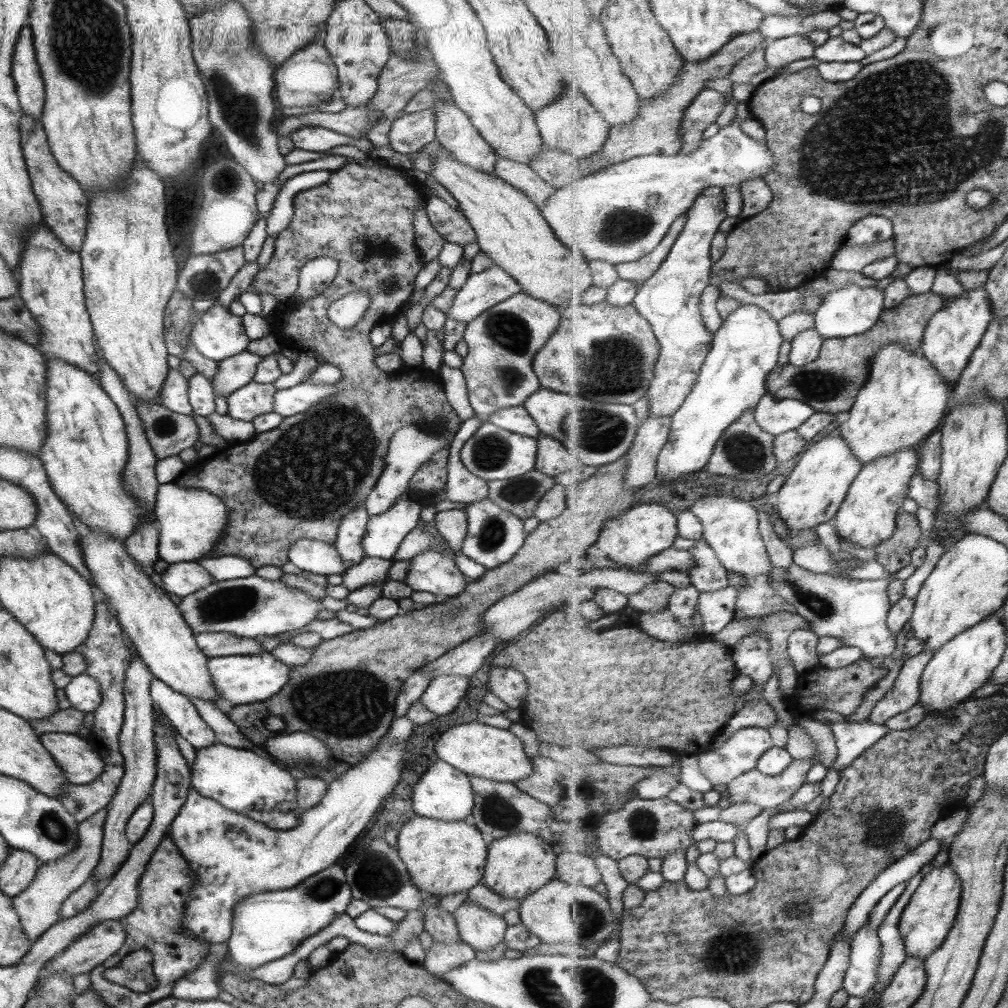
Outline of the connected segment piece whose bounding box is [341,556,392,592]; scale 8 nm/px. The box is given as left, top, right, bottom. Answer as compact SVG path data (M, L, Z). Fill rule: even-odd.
M365 557L356 564L347 567L341 574L342 583L350 592L364 584L373 581L383 581L392 560L383 560L379 557Z

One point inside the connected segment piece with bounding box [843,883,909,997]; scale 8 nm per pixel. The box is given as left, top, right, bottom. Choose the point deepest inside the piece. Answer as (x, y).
(867, 948)

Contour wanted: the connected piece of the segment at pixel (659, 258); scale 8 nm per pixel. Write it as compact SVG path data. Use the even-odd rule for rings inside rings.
M687 213L681 215L672 225L670 231L665 235L661 244L649 255L644 256L637 262L625 262L615 266L619 277L624 280L635 282L642 286L665 262L667 255L671 252L675 241L679 238L688 220Z

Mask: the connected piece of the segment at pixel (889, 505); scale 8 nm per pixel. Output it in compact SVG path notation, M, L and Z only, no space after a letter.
M914 444L864 465L834 518L833 525L840 537L861 547L875 548L894 535L898 527L898 514L909 496L911 481L920 472L918 448L919 445Z

